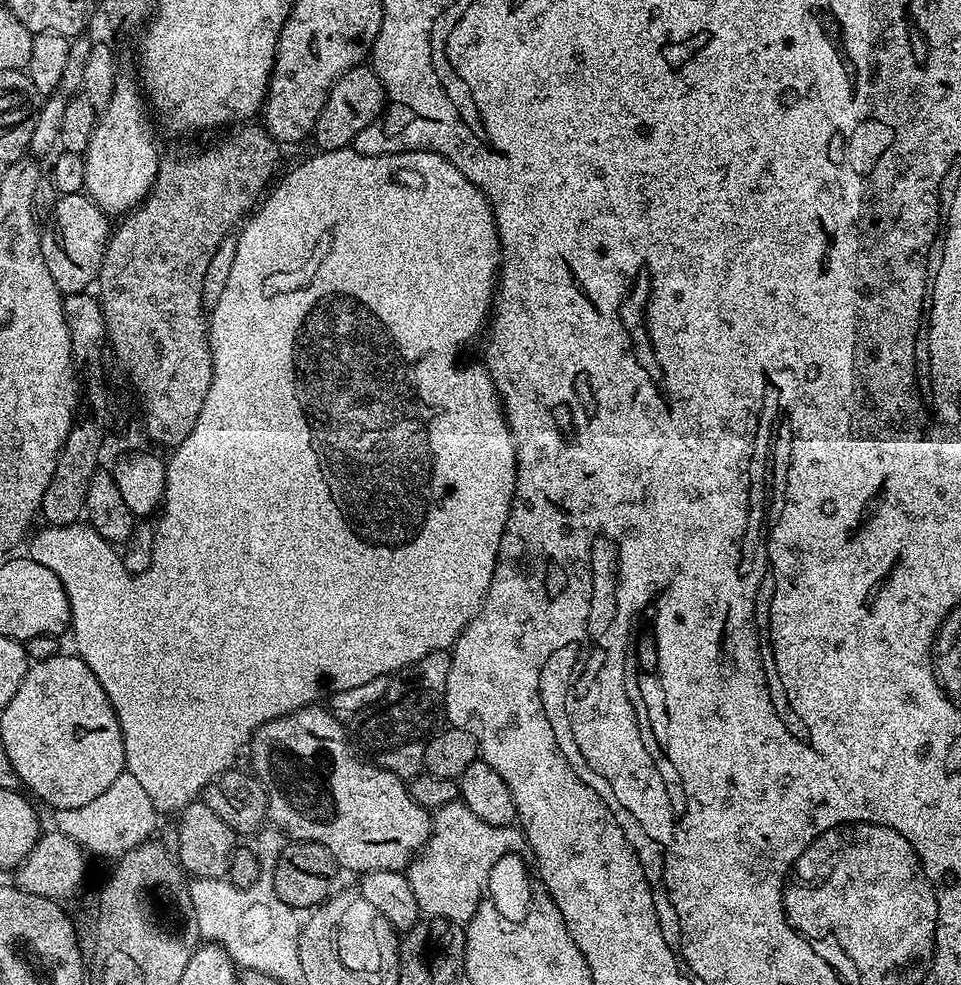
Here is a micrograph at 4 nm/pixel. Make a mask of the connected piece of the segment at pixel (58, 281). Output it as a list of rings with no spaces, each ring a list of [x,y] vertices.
[[[84,192],[57,199],[54,210],[43,221],[40,245],[42,258],[46,258],[46,266],[50,269],[50,278],[54,278],[54,286],[58,286],[60,293],[86,292],[97,283],[110,235],[108,223],[108,213]]]

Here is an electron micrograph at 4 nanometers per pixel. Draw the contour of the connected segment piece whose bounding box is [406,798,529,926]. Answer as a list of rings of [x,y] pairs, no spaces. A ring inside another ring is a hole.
[[[457,798],[446,806],[435,809],[434,831],[424,851],[408,865],[406,875],[410,882],[410,890],[414,890],[414,898],[418,902],[421,913],[428,918],[446,919],[451,924],[467,925],[478,910],[481,900],[485,899],[490,870],[503,855],[512,853],[524,854],[529,851],[528,841],[524,839],[519,827],[490,826],[470,810],[464,801]]]

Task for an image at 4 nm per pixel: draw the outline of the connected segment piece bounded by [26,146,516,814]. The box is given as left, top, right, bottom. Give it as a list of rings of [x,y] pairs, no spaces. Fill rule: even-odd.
[[[349,146],[349,147],[347,147],[347,148],[339,148],[339,149],[338,149],[338,150],[330,150],[330,151],[329,151],[329,152],[325,152],[325,151],[323,151],[323,150],[320,150],[320,151],[317,151],[317,152],[316,152],[316,153],[315,153],[315,154],[316,154],[316,155],[317,155],[317,156],[312,156],[312,157],[310,157],[310,158],[309,158],[309,160],[304,160],[304,161],[302,161],[302,162],[301,162],[301,164],[300,164],[300,165],[298,165],[298,166],[297,166],[297,168],[292,168],[292,169],[290,169],[290,170],[289,170],[289,172],[288,172],[288,173],[286,173],[286,174],[285,174],[285,176],[284,176],[284,177],[282,177],[282,176],[283,176],[283,175],[281,175],[281,176],[280,176],[280,177],[279,177],[279,179],[277,179],[277,180],[276,180],[276,181],[275,181],[275,184],[274,184],[274,187],[273,187],[273,188],[272,188],[272,189],[271,189],[271,191],[269,191],[269,192],[268,192],[268,193],[267,193],[267,195],[265,195],[265,196],[264,196],[264,197],[263,197],[263,200],[262,200],[262,203],[261,203],[261,204],[260,204],[260,205],[259,205],[259,207],[257,207],[257,208],[256,208],[256,209],[255,209],[255,211],[253,211],[253,212],[252,212],[252,213],[251,213],[251,215],[249,215],[249,216],[248,216],[248,217],[247,217],[247,219],[245,219],[245,220],[244,220],[244,221],[243,221],[243,224],[242,224],[242,227],[241,227],[241,228],[240,228],[240,229],[239,229],[239,232],[238,232],[238,235],[237,235],[237,236],[236,236],[236,241],[237,241],[237,242],[238,242],[238,250],[234,250],[234,266],[230,266],[230,282],[226,282],[226,287],[225,287],[225,288],[224,288],[224,289],[222,289],[222,295],[221,295],[221,296],[220,296],[220,297],[218,297],[218,302],[217,302],[217,303],[216,303],[216,304],[215,304],[215,305],[214,305],[214,306],[213,306],[213,307],[212,307],[212,309],[210,309],[210,319],[209,319],[209,320],[208,320],[208,345],[209,345],[209,346],[210,346],[210,350],[211,350],[211,351],[212,351],[212,381],[211,381],[211,382],[210,382],[210,390],[209,390],[209,391],[208,391],[208,393],[207,393],[207,394],[206,394],[206,402],[202,402],[202,414],[198,414],[198,422],[194,422],[194,430],[190,430],[190,434],[186,434],[186,438],[185,438],[185,439],[184,439],[184,440],[183,440],[183,441],[182,441],[182,443],[180,443],[180,444],[177,444],[177,445],[176,445],[176,447],[175,447],[175,449],[174,449],[174,451],[173,451],[173,452],[172,452],[172,453],[171,453],[171,455],[169,455],[169,456],[172,456],[172,455],[173,455],[173,456],[172,456],[172,457],[170,457],[170,458],[169,458],[169,457],[167,457],[167,460],[166,460],[166,467],[167,467],[167,470],[168,470],[168,483],[167,483],[167,484],[165,484],[165,485],[164,485],[164,499],[163,499],[163,501],[162,501],[162,511],[161,511],[161,512],[160,512],[160,513],[159,513],[159,516],[160,516],[160,515],[161,515],[161,516],[160,516],[160,525],[159,525],[159,524],[158,524],[158,523],[157,523],[157,524],[156,524],[156,525],[155,525],[155,528],[154,528],[154,529],[155,529],[155,536],[154,536],[154,538],[153,538],[153,560],[152,560],[152,565],[151,565],[151,566],[150,566],[150,568],[149,568],[149,569],[148,569],[148,570],[146,570],[146,571],[145,571],[145,572],[144,572],[144,573],[134,573],[134,574],[131,574],[131,573],[129,573],[129,572],[128,572],[128,570],[127,570],[127,568],[126,568],[126,566],[125,566],[125,565],[124,565],[124,564],[123,564],[123,562],[122,562],[122,560],[121,560],[121,553],[120,553],[120,552],[119,552],[119,551],[116,551],[116,550],[114,550],[114,548],[113,548],[113,545],[111,545],[111,544],[109,544],[109,543],[108,543],[108,541],[107,541],[107,540],[104,540],[104,539],[103,539],[103,538],[102,538],[102,534],[98,534],[98,533],[97,533],[97,532],[95,532],[95,530],[94,530],[94,529],[92,529],[92,525],[91,525],[91,524],[89,524],[89,523],[87,523],[87,522],[77,522],[77,523],[75,523],[75,524],[68,524],[68,525],[67,525],[67,526],[58,526],[58,527],[57,527],[57,528],[54,528],[54,527],[51,527],[51,526],[44,526],[44,527],[41,527],[41,529],[42,529],[42,530],[41,530],[41,532],[40,532],[40,533],[38,533],[38,534],[37,534],[37,536],[36,536],[36,537],[34,537],[34,538],[33,538],[33,540],[32,540],[32,545],[30,545],[30,546],[29,546],[29,548],[28,548],[28,549],[26,549],[26,552],[27,552],[27,555],[28,555],[28,556],[29,556],[29,557],[30,557],[30,558],[31,558],[31,560],[33,560],[33,561],[34,561],[34,562],[42,562],[42,566],[46,566],[46,570],[54,570],[54,574],[58,574],[58,578],[59,578],[59,579],[60,579],[60,581],[61,581],[61,582],[62,582],[62,586],[63,586],[63,587],[64,587],[64,589],[65,589],[65,590],[66,590],[66,598],[67,598],[67,599],[68,599],[68,601],[69,601],[69,602],[70,602],[70,614],[71,614],[71,615],[72,615],[72,622],[71,622],[71,625],[70,625],[70,633],[71,633],[71,632],[72,632],[72,640],[73,640],[73,642],[74,642],[74,643],[76,643],[76,648],[74,648],[74,652],[75,652],[75,655],[77,655],[77,656],[79,656],[79,658],[80,658],[80,660],[81,660],[81,661],[82,661],[82,662],[86,662],[86,666],[90,666],[90,670],[94,670],[94,678],[98,678],[98,682],[99,682],[99,683],[100,683],[100,685],[101,685],[101,686],[102,686],[102,690],[106,690],[106,698],[110,698],[110,706],[111,706],[111,707],[112,707],[112,709],[113,709],[113,710],[114,710],[114,714],[115,714],[115,715],[116,715],[116,717],[117,717],[117,718],[118,718],[118,726],[119,726],[119,727],[120,727],[120,728],[122,728],[122,742],[123,742],[123,743],[124,743],[124,762],[125,762],[125,765],[126,765],[126,771],[127,771],[127,772],[128,772],[128,773],[129,773],[129,774],[131,774],[131,775],[133,775],[133,776],[134,776],[134,777],[136,777],[136,778],[138,778],[138,781],[139,781],[139,784],[140,784],[140,785],[143,785],[143,789],[145,789],[145,790],[146,790],[146,793],[147,793],[147,794],[150,794],[150,799],[151,799],[151,801],[152,801],[152,803],[153,803],[153,804],[154,804],[154,806],[155,806],[155,807],[156,807],[156,810],[157,810],[157,812],[158,812],[158,813],[160,813],[160,814],[165,814],[165,812],[173,812],[173,814],[176,814],[176,813],[179,813],[179,812],[180,812],[180,811],[181,811],[181,810],[182,810],[182,809],[183,809],[183,808],[184,808],[184,807],[185,807],[185,806],[187,806],[187,805],[188,805],[188,804],[190,804],[190,803],[193,803],[193,801],[195,801],[195,800],[196,800],[196,799],[197,799],[197,797],[199,797],[199,796],[200,796],[200,795],[201,795],[201,793],[203,793],[203,790],[204,790],[204,787],[206,787],[206,786],[207,786],[207,785],[208,785],[208,784],[209,784],[209,783],[210,783],[210,782],[211,782],[211,780],[213,780],[213,779],[214,779],[214,778],[218,778],[218,777],[219,777],[219,776],[221,776],[221,774],[223,774],[223,772],[227,772],[227,771],[229,771],[229,769],[231,769],[231,768],[232,768],[232,767],[233,767],[233,765],[235,765],[235,764],[232,764],[232,763],[234,763],[234,762],[235,762],[235,760],[236,760],[236,755],[238,755],[238,754],[239,754],[239,752],[240,752],[240,751],[242,751],[242,750],[243,750],[243,748],[244,748],[244,751],[245,751],[245,749],[247,749],[247,748],[248,748],[248,747],[249,747],[249,744],[250,744],[250,741],[251,741],[251,739],[252,739],[252,735],[253,735],[253,734],[254,734],[254,733],[255,733],[255,732],[256,732],[256,731],[258,731],[258,729],[260,729],[260,727],[261,727],[261,726],[262,726],[262,725],[264,725],[264,724],[265,724],[265,723],[266,723],[266,722],[270,722],[270,721],[271,721],[271,720],[273,720],[273,719],[274,719],[274,718],[278,718],[278,717],[279,717],[279,716],[285,716],[285,715],[286,715],[286,714],[290,714],[290,713],[291,713],[291,712],[297,712],[297,711],[298,711],[298,709],[300,709],[300,708],[307,708],[307,707],[309,707],[309,706],[312,706],[312,705],[315,705],[315,704],[316,704],[316,703],[317,703],[317,702],[320,702],[320,701],[323,701],[323,700],[320,700],[320,699],[322,699],[322,698],[323,698],[323,696],[324,696],[324,695],[325,695],[325,696],[324,696],[324,699],[325,699],[325,697],[327,697],[327,696],[328,696],[328,695],[329,695],[329,694],[331,694],[331,693],[333,693],[333,692],[337,692],[337,691],[338,691],[338,690],[350,690],[350,689],[352,689],[352,687],[353,687],[353,686],[363,686],[363,685],[364,685],[364,684],[365,684],[365,682],[370,682],[370,681],[372,681],[372,679],[374,679],[374,678],[378,678],[378,677],[379,677],[379,676],[386,676],[386,677],[391,677],[391,676],[392,676],[392,675],[393,675],[393,674],[395,674],[395,673],[397,673],[397,672],[399,672],[399,671],[400,671],[400,669],[402,669],[402,668],[407,668],[407,667],[408,667],[408,665],[409,665],[409,664],[413,664],[413,663],[414,663],[414,662],[418,662],[418,661],[419,661],[419,660],[421,660],[421,659],[422,659],[422,658],[426,658],[426,654],[430,654],[430,653],[431,653],[431,652],[442,652],[442,651],[445,651],[445,650],[448,650],[448,649],[451,649],[451,647],[452,647],[452,645],[453,645],[453,644],[455,644],[455,642],[456,642],[456,640],[457,640],[457,638],[458,638],[458,637],[459,637],[459,636],[460,636],[460,635],[461,635],[461,634],[462,634],[462,630],[463,630],[463,629],[464,629],[464,628],[465,628],[465,626],[466,626],[466,625],[467,625],[467,624],[469,624],[469,623],[470,623],[470,621],[472,621],[472,620],[473,620],[473,619],[474,619],[474,617],[475,617],[475,616],[476,616],[476,612],[477,612],[477,611],[478,611],[478,609],[479,609],[479,608],[480,608],[480,603],[481,603],[481,602],[483,602],[483,601],[484,601],[484,599],[485,599],[485,598],[486,598],[486,594],[487,594],[487,593],[488,593],[488,591],[489,591],[489,590],[490,590],[490,586],[491,586],[491,585],[492,585],[492,579],[493,579],[493,578],[494,578],[494,566],[495,566],[495,565],[496,565],[496,559],[497,559],[497,558],[498,558],[498,554],[499,554],[499,553],[500,553],[500,543],[501,543],[501,542],[502,542],[502,534],[503,534],[503,533],[504,533],[504,531],[505,531],[505,530],[506,530],[506,518],[507,518],[507,517],[508,517],[508,515],[509,515],[509,514],[510,514],[510,510],[511,510],[511,509],[512,509],[512,499],[514,499],[514,497],[516,497],[516,443],[515,443],[515,442],[514,442],[514,438],[513,438],[513,437],[512,437],[512,431],[510,431],[510,430],[509,430],[509,428],[508,428],[508,422],[507,422],[507,420],[505,420],[505,418],[504,418],[504,406],[503,406],[503,404],[501,404],[501,402],[500,402],[500,395],[499,395],[499,394],[498,394],[498,393],[496,393],[496,387],[495,387],[495,386],[494,386],[494,382],[493,382],[493,381],[492,381],[492,380],[491,380],[491,378],[489,378],[489,377],[488,377],[488,370],[487,370],[487,368],[485,368],[485,367],[483,367],[483,366],[481,366],[481,365],[480,365],[480,364],[479,364],[479,363],[476,363],[476,364],[477,364],[477,365],[476,365],[476,364],[468,364],[468,365],[466,365],[466,366],[465,366],[465,368],[460,368],[460,364],[459,364],[459,362],[458,362],[458,361],[456,361],[456,355],[458,355],[458,354],[459,354],[459,352],[460,352],[460,344],[468,344],[468,343],[470,343],[470,342],[471,342],[471,340],[472,340],[472,339],[474,339],[474,338],[475,338],[475,336],[476,336],[476,335],[478,335],[478,334],[479,334],[479,332],[480,332],[480,327],[482,327],[482,326],[483,326],[483,324],[484,324],[484,327],[485,327],[485,324],[486,324],[486,321],[487,321],[487,320],[488,320],[488,319],[489,319],[489,316],[490,316],[490,313],[491,313],[491,311],[492,311],[492,306],[493,306],[493,303],[494,303],[494,293],[495,293],[495,290],[496,290],[496,285],[497,285],[497,283],[498,283],[498,273],[499,273],[499,270],[500,270],[500,261],[501,261],[501,259],[500,259],[500,235],[499,235],[499,234],[498,234],[498,230],[497,230],[497,229],[496,229],[496,219],[495,219],[495,218],[494,218],[494,214],[493,214],[493,213],[492,213],[492,207],[491,207],[491,206],[490,206],[490,202],[489,202],[489,201],[488,201],[488,197],[486,197],[486,196],[484,196],[484,195],[483,195],[483,194],[482,194],[482,190],[478,190],[478,186],[474,186],[474,182],[470,182],[470,181],[469,181],[469,180],[467,180],[467,179],[466,179],[466,178],[465,178],[465,177],[464,177],[464,176],[463,176],[463,175],[462,175],[462,173],[461,173],[461,172],[460,172],[460,171],[458,171],[458,170],[457,170],[457,169],[456,169],[456,168],[455,168],[455,166],[453,166],[453,164],[452,164],[452,163],[450,163],[450,162],[449,162],[449,160],[447,160],[447,158],[445,158],[445,156],[439,156],[439,154],[438,154],[438,153],[437,153],[437,152],[434,152],[434,151],[431,151],[431,150],[417,150],[417,151],[414,151],[414,152],[395,152],[395,153],[394,153],[394,154],[390,154],[390,155],[389,155],[389,156],[363,156],[363,155],[362,155],[362,154],[361,154],[361,153],[360,153],[360,152],[358,152],[358,151],[356,151],[356,149],[355,149],[355,147],[352,147],[352,146]]]

